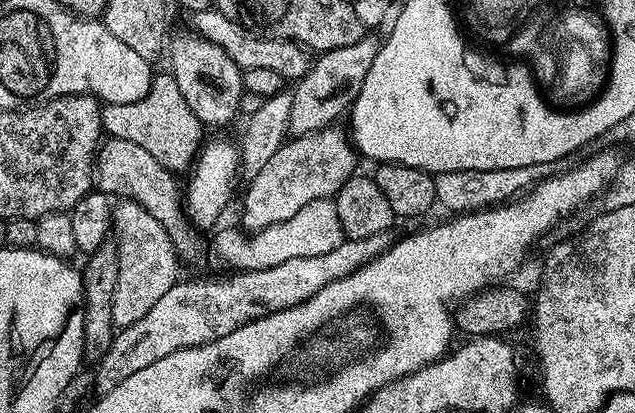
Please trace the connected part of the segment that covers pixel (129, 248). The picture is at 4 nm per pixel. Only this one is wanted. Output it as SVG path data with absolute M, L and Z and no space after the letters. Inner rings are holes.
M128 197L122 198L113 208L112 234L119 249L119 281L115 281L115 301L111 301L111 317L114 328L135 325L159 297L179 281L177 262L179 256L167 229L155 221L155 217L143 205Z

